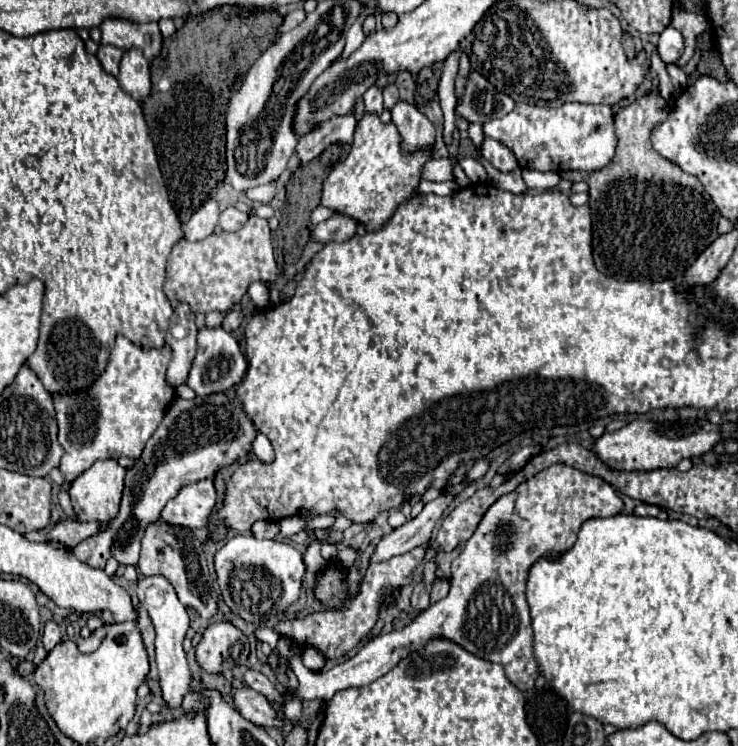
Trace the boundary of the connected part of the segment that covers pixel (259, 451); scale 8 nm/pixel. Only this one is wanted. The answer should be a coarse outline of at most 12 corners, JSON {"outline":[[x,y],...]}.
{"outline":[[256,433],[252,451],[260,461],[274,459],[268,437]]}

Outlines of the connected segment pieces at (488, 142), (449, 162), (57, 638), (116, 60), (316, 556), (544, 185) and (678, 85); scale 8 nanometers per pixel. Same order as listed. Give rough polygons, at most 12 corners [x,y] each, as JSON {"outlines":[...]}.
{"outlines":[[[484,137],[480,155],[500,171],[518,167],[514,153]],[[456,157],[430,159],[422,177],[428,181],[452,181]],[[56,621],[44,623],[42,645],[46,651],[62,641]],[[100,45],[96,57],[110,75],[118,75],[122,49]],[[314,539],[304,553],[306,569],[320,573],[330,561],[320,555],[320,543]],[[524,169],[522,177],[528,189],[546,191],[558,185],[558,173]],[[666,65],[676,93],[686,89],[688,75],[676,65]]]}

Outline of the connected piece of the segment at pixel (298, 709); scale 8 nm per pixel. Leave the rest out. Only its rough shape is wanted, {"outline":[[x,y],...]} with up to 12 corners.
{"outline":[[290,697],[284,705],[284,715],[298,725],[302,701]]}

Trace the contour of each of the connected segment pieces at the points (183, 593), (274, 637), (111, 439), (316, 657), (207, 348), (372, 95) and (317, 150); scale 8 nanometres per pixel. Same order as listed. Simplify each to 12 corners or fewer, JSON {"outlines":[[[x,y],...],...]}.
{"outlines":[[[146,527],[138,569],[166,577],[186,607],[210,619],[218,587],[202,575],[192,529]],[[268,627],[256,631],[258,641],[266,641],[276,649],[278,633]],[[118,335],[90,387],[52,395],[60,471],[140,457],[176,399],[172,351]],[[304,649],[302,663],[312,671],[326,665],[318,649]],[[222,327],[198,331],[186,385],[200,397],[234,387],[246,357]],[[372,85],[364,97],[368,113],[382,113],[382,91]],[[354,115],[332,117],[298,139],[306,165],[332,143],[353,143]]]}

